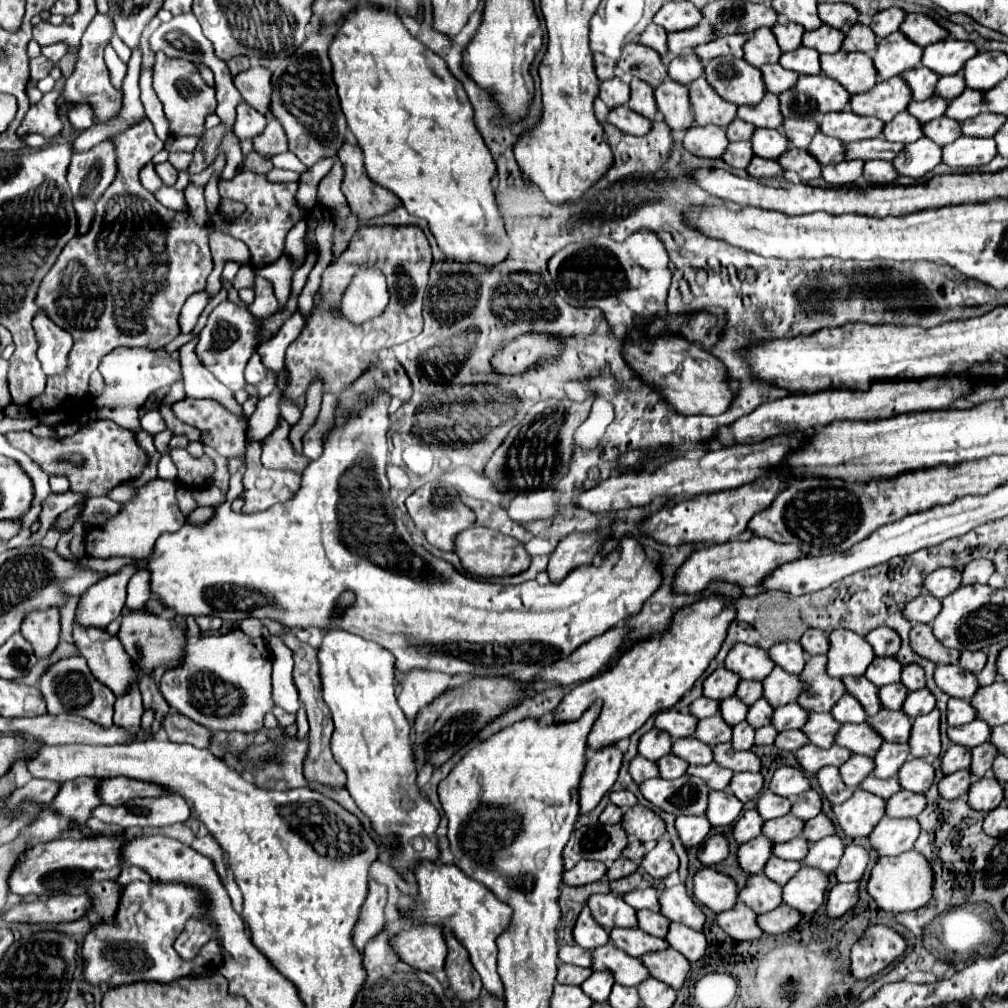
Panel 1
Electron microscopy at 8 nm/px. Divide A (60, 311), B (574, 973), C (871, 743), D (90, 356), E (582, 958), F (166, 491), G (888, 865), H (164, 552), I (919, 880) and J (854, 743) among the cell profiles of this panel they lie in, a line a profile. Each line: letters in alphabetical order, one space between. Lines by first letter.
A D
B
C J
E
F
G I
H

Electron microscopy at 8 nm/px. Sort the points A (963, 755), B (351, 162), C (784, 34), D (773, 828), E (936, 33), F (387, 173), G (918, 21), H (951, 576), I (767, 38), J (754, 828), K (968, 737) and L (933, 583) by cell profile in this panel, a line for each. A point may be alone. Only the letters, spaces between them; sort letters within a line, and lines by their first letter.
A
B
C
D
E G
F
H L
I
J
K

